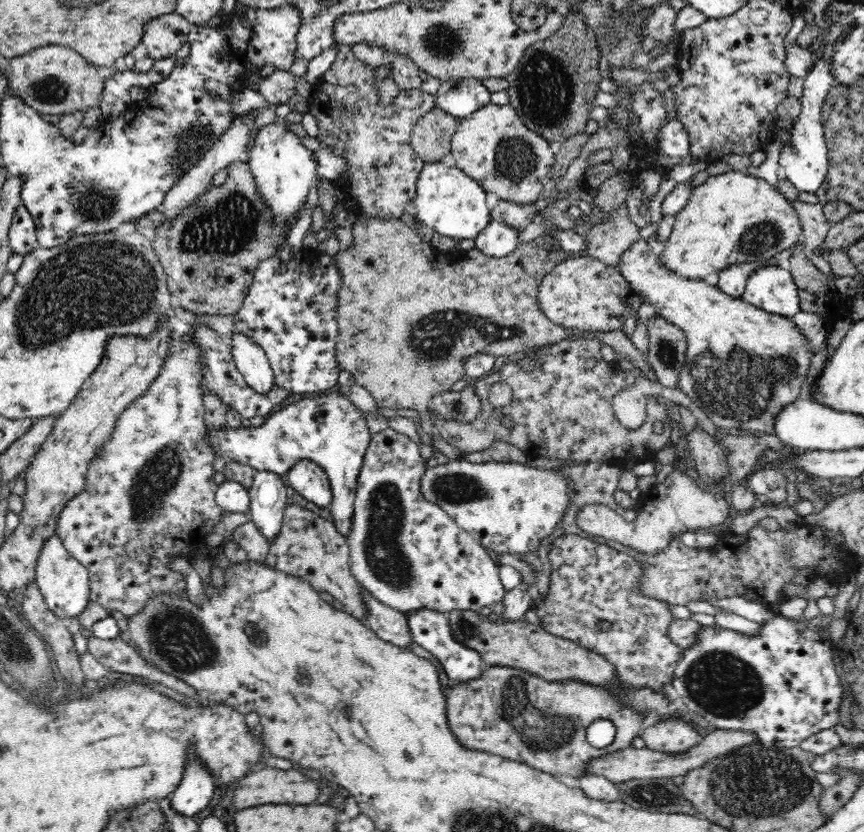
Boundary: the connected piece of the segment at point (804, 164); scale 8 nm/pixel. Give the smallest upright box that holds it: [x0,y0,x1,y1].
[780,58,834,193]

